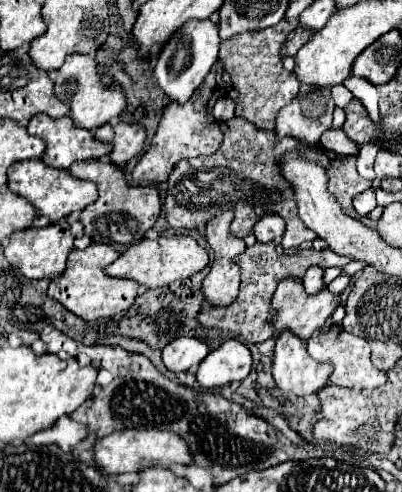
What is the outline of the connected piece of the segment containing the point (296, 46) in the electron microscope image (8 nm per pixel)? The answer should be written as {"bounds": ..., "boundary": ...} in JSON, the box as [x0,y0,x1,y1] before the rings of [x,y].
{"bounds":[280,26,312,56],"boundary":[[[300,26],[296,30],[292,30],[286,38],[286,42],[282,44],[282,50],[280,50],[280,56],[296,56],[296,52],[304,46],[304,42],[308,42],[308,38],[312,36],[312,30],[308,30],[306,26]]]}

